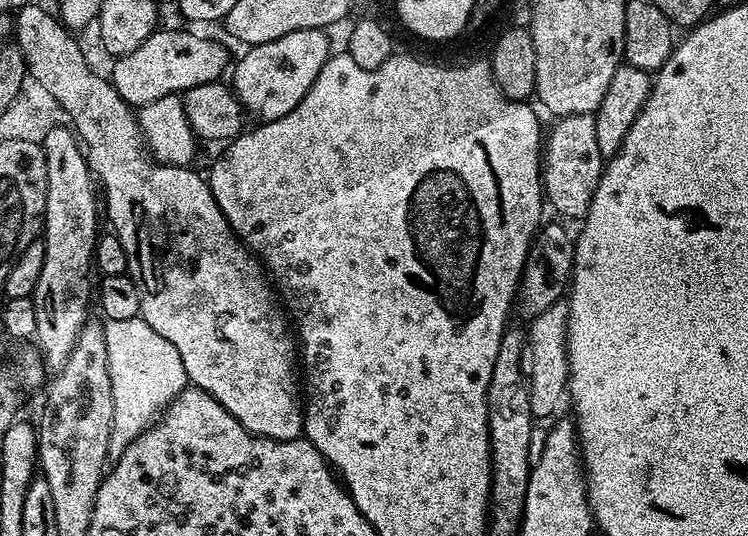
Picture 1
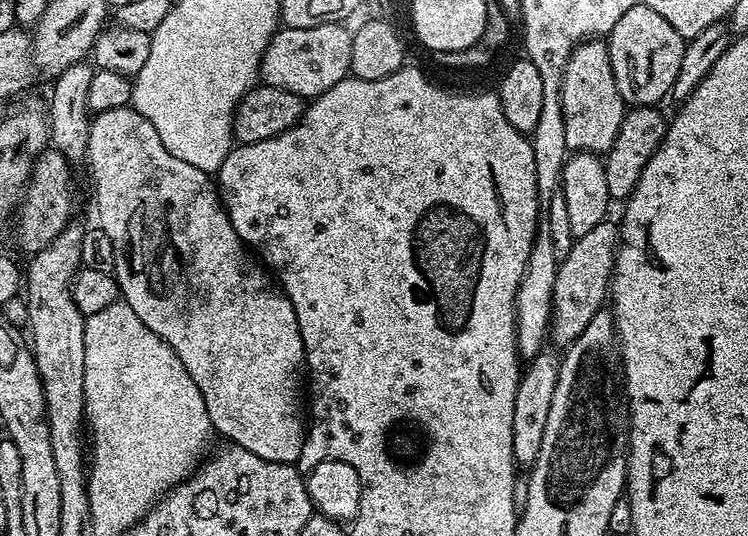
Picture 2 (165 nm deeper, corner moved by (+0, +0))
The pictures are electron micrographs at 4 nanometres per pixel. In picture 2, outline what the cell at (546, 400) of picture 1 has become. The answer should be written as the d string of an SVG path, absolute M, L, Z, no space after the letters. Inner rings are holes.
M606 218L589 233L575 237L570 253L560 261L554 282L552 322L549 326L550 340L558 344L558 347L565 348L576 341L578 335L586 330L594 314L603 309L610 292L618 248L619 227L615 221L611 222L611 219Z

